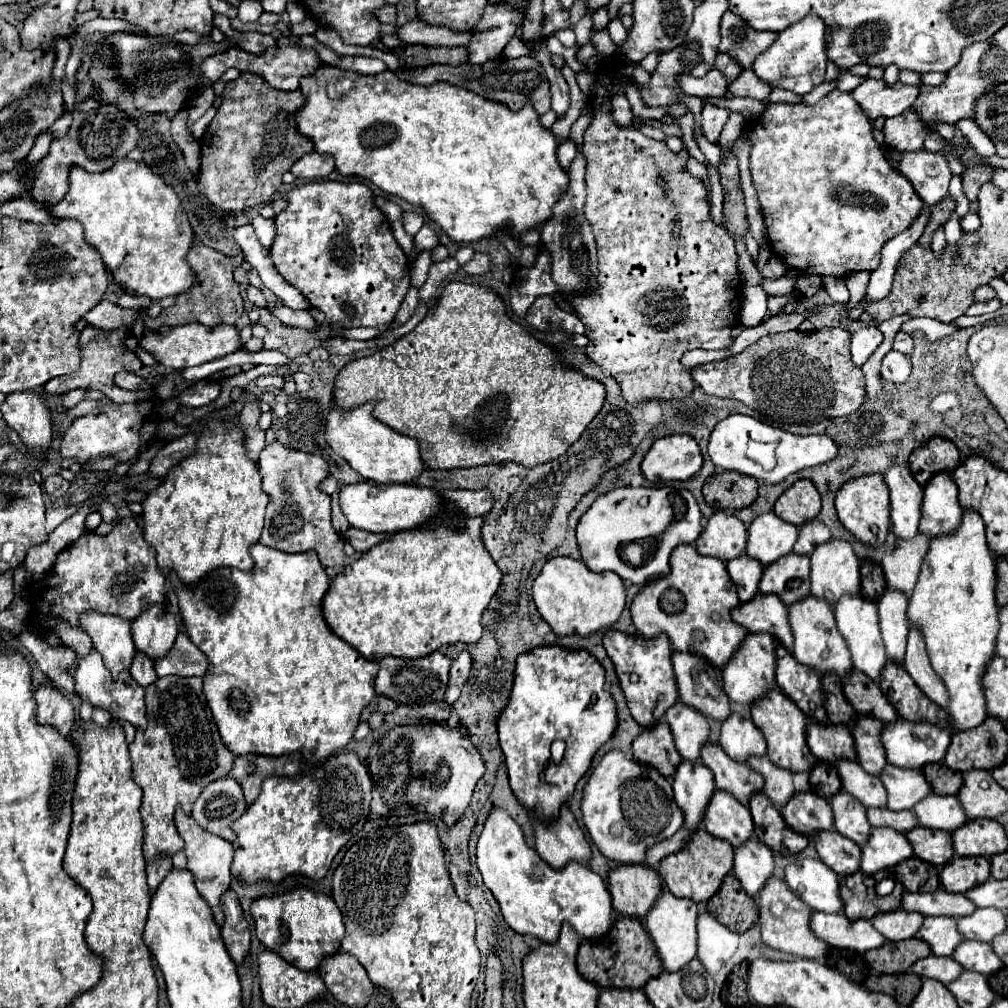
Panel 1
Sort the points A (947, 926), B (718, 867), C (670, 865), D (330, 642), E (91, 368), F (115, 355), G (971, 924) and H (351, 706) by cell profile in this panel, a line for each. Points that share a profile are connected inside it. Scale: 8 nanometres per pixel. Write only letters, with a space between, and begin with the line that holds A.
A
B C
D H
E F
G

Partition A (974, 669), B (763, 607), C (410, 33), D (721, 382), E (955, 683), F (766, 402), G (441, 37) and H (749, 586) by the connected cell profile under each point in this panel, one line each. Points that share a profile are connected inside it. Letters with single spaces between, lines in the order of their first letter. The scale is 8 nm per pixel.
A E
B
C G
D F
H

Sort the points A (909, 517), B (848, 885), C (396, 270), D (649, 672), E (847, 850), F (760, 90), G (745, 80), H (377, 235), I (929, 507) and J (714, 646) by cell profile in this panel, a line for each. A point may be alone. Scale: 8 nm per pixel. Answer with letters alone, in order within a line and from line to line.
A
B
C H
D
E
F G
I
J

